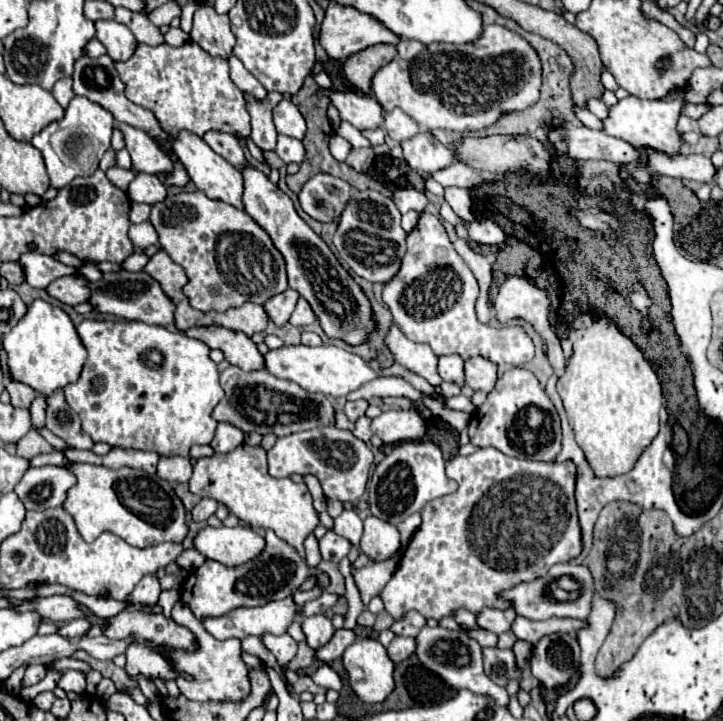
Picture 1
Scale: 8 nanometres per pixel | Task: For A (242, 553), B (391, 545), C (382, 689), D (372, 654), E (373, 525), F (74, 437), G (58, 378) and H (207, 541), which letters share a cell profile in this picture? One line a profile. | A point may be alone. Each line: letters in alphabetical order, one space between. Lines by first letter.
A H
B E
C D
F
G

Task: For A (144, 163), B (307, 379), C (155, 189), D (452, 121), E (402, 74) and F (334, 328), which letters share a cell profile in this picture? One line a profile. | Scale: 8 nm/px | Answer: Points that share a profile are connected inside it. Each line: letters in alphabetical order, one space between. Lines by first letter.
A
B
C
D E
F

